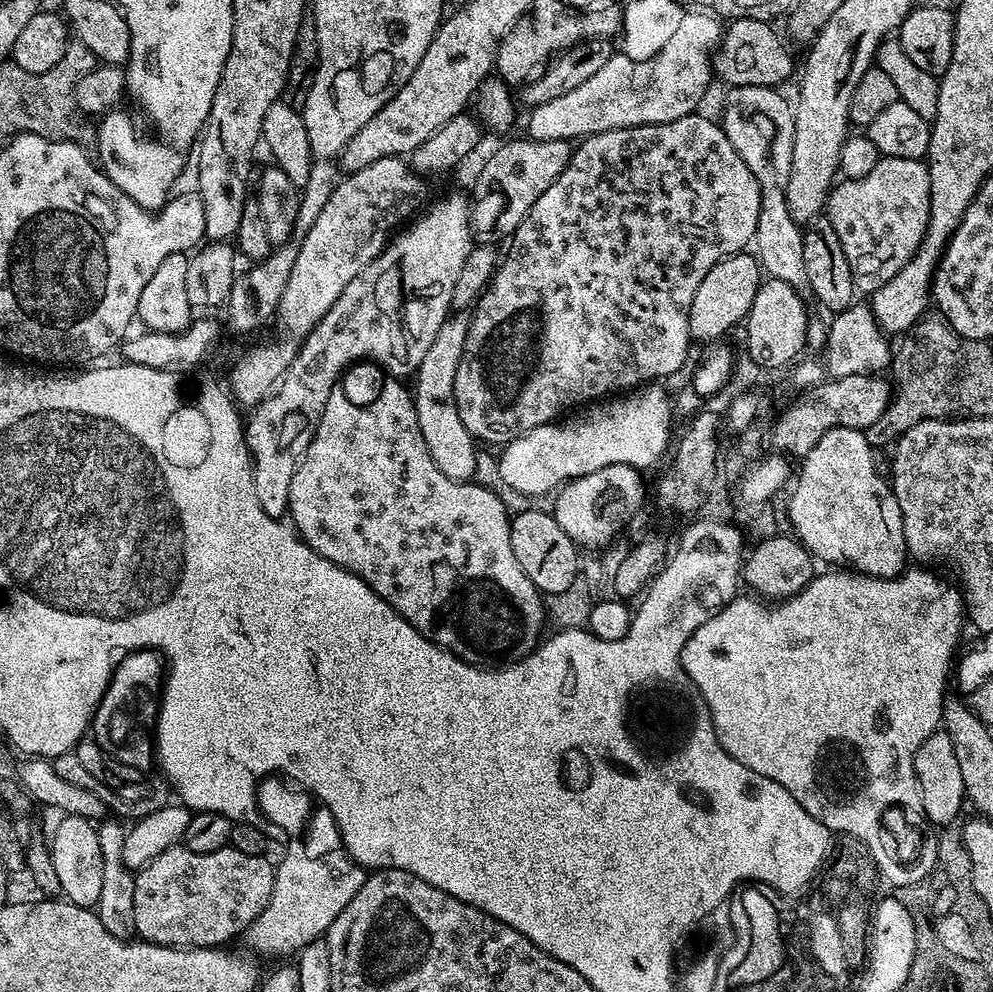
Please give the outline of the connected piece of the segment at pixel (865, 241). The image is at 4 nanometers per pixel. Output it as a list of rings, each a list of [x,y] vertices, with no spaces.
[[[885,156],[865,177],[841,179],[828,193],[826,215],[850,262],[857,293],[877,292],[918,250],[928,225],[930,174],[924,160]]]

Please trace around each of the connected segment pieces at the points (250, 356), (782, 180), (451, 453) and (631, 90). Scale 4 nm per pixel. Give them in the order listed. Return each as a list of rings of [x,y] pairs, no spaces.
[[[399,156],[378,158],[378,162],[370,162],[370,166],[362,166],[362,170],[349,172],[341,179],[334,194],[330,194],[330,202],[322,206],[322,214],[318,214],[314,226],[310,226],[306,238],[300,241],[294,270],[290,270],[290,279],[274,317],[276,337],[254,345],[232,368],[230,395],[237,405],[245,404],[245,409],[251,410],[274,391],[305,338],[330,306],[338,302],[338,294],[350,286],[353,278],[358,278],[367,264],[378,258],[394,230],[421,211],[428,192],[424,180],[407,159]]]
[[[729,87],[724,95],[720,125],[759,184],[760,212],[753,245],[763,273],[773,280],[786,282],[802,299],[809,301],[813,295],[803,265],[804,232],[790,217],[786,206],[786,186],[793,169],[794,110],[779,92],[770,87]]]
[[[464,310],[449,314],[442,322],[442,326],[438,326],[434,342],[430,342],[426,355],[414,373],[418,426],[422,429],[422,438],[426,438],[426,450],[430,450],[434,466],[438,466],[438,470],[442,470],[446,478],[467,481],[471,481],[475,474],[475,454],[478,451],[478,444],[466,430],[466,426],[462,426],[462,418],[458,415],[458,406],[454,402],[454,374],[458,374],[458,362],[462,358],[462,350],[466,350],[469,319],[469,313]]]
[[[708,10],[685,11],[678,30],[656,56],[648,61],[636,62],[623,54],[614,54],[606,66],[599,68],[588,81],[582,82],[578,90],[570,90],[570,94],[562,94],[562,98],[554,98],[554,102],[546,102],[542,106],[531,109],[528,116],[527,139],[554,142],[566,140],[579,141],[585,136],[593,136],[615,128],[637,128],[647,124],[674,122],[683,116],[691,116],[697,111],[700,99],[713,83],[712,53],[722,39],[722,20]]]

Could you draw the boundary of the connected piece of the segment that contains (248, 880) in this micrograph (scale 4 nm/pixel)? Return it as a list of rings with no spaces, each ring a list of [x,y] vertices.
[[[178,843],[135,873],[136,936],[171,948],[219,948],[239,937],[272,901],[273,861],[242,854],[231,846],[214,854],[194,854]]]

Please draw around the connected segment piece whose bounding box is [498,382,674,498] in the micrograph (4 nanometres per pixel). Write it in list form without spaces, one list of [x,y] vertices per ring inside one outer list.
[[[653,382],[629,391],[627,394],[593,403],[587,412],[588,417],[585,420],[565,419],[563,422],[543,424],[514,438],[509,444],[503,445],[501,452],[504,453],[499,453],[498,459],[503,480],[507,485],[521,491],[524,495],[539,498],[543,492],[550,491],[551,493],[582,474],[602,470],[602,466],[625,464],[647,470],[663,458],[664,451],[668,448],[668,439],[672,436],[672,416],[674,417],[674,404],[667,387]]]

